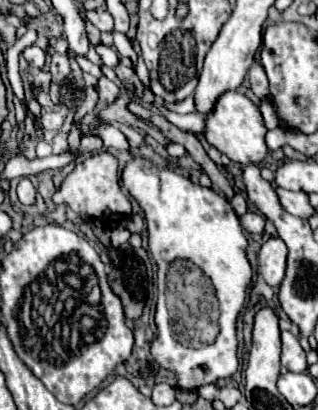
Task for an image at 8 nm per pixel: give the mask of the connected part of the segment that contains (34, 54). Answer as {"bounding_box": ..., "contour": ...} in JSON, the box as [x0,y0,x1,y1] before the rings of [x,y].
{"bounding_box":[24,45,46,69],"contour":[[[32,45],[32,47],[28,47],[24,53],[24,59],[32,65],[32,67],[38,67],[38,69],[44,69],[44,65],[46,65],[46,53],[40,49],[40,47],[36,47],[36,45]]]}

